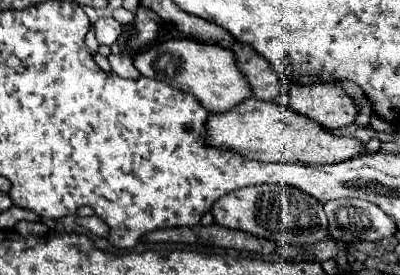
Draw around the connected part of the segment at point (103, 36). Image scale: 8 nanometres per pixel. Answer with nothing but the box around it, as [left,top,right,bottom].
[95,18,121,46]

